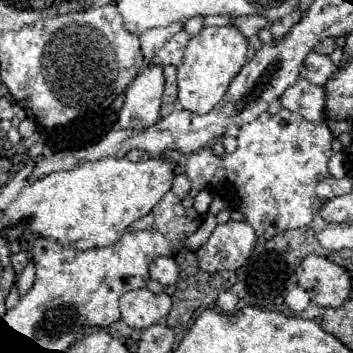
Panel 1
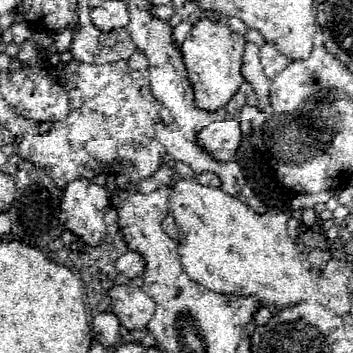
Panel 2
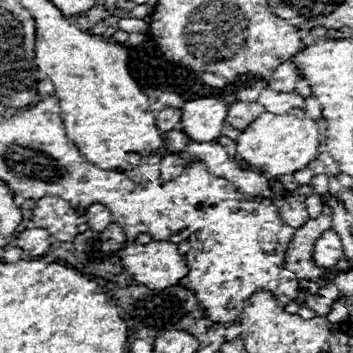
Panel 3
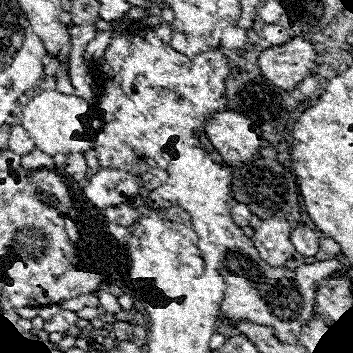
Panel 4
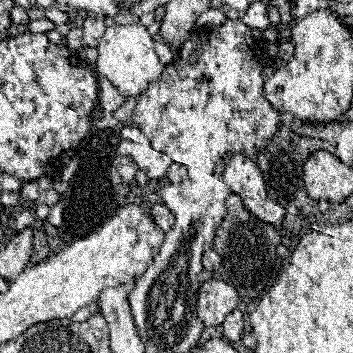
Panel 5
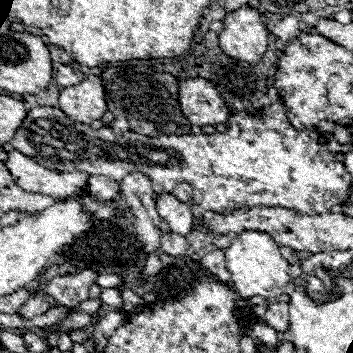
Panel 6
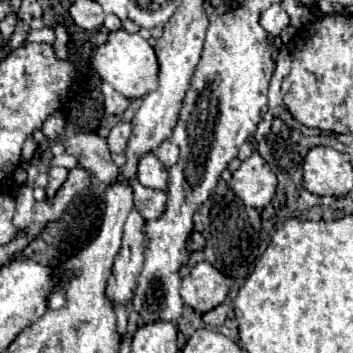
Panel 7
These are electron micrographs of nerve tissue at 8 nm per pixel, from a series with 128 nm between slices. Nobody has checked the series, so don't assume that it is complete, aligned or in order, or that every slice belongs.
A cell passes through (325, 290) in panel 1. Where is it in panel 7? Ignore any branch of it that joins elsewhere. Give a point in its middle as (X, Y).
(325, 172)

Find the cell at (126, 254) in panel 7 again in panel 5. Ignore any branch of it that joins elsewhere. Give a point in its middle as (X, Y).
(128, 350)

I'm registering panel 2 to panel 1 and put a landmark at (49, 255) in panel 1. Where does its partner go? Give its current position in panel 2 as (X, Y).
(238, 307)

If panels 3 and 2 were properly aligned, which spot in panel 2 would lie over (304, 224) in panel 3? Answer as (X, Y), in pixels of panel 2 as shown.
(130, 42)

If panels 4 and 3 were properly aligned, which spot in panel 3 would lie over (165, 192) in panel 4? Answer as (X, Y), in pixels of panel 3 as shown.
(157, 160)

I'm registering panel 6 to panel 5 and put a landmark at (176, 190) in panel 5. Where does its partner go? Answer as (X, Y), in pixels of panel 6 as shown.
(163, 182)

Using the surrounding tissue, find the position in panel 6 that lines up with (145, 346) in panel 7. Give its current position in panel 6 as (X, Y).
(10, 130)

